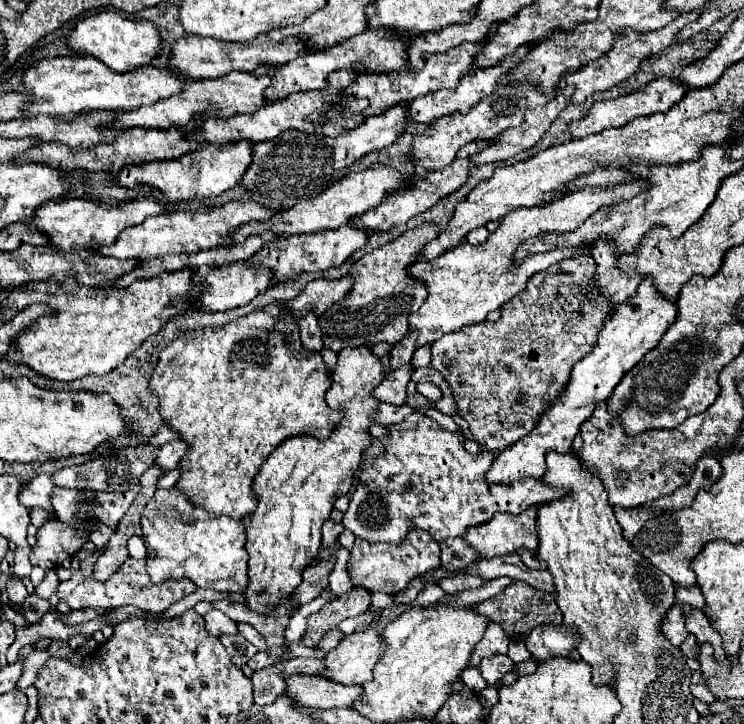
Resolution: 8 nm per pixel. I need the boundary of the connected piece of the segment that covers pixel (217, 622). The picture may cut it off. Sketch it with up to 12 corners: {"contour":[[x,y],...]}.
{"contour":[[211,609],[205,627],[211,635],[235,635],[237,625],[225,613]]}

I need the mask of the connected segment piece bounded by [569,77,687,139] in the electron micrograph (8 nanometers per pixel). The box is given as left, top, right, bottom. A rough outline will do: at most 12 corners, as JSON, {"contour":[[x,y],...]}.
{"contour":[[657,77],[631,95],[593,103],[569,125],[579,139],[669,111],[687,89]]}

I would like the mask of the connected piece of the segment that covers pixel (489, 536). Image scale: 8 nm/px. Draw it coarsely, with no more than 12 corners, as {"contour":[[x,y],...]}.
{"contour":[[537,505],[465,531],[481,559],[537,549]]}

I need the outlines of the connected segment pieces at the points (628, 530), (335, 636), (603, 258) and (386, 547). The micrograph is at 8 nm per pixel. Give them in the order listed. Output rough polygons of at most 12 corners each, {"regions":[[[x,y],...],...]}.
{"regions":[[[615,509],[627,541],[657,513]],[[337,626],[317,647],[327,655],[345,635]],[[595,241],[595,281],[613,307],[627,301],[641,277],[621,273],[609,241]],[[429,533],[401,545],[355,539],[353,585],[395,595],[439,565]]]}

